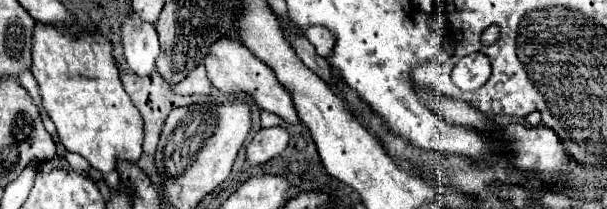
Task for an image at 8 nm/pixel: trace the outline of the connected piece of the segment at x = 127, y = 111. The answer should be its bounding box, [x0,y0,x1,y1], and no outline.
[32,24,144,190]

